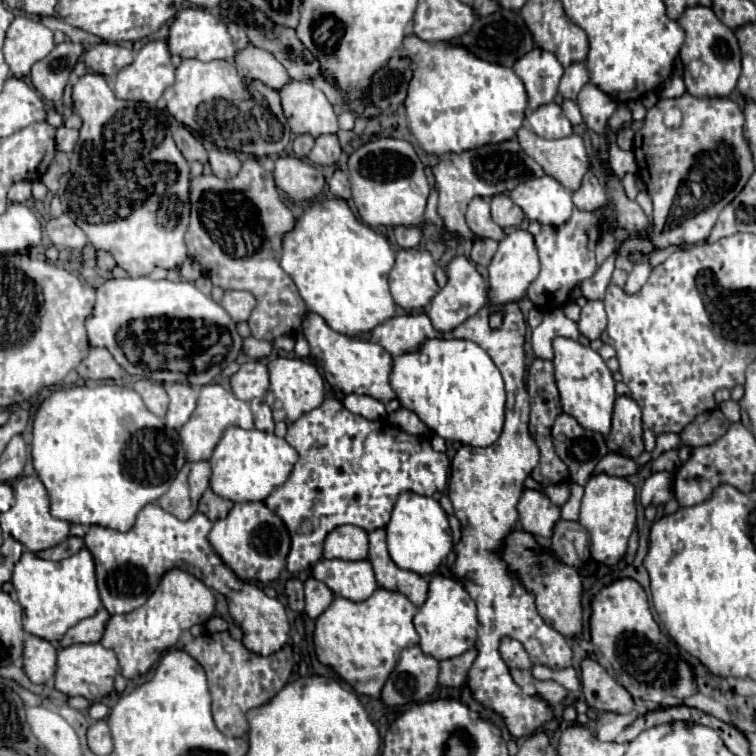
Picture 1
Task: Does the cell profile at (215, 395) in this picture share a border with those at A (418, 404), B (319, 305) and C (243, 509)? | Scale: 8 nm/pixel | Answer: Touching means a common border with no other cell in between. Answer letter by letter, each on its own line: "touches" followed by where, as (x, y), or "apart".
A: apart
B: apart
C: apart

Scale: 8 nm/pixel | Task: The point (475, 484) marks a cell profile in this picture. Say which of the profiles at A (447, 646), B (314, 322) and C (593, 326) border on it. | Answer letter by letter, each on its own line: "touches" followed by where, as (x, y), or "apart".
A: touches (472, 599)
B: touches (383, 347)
C: apart

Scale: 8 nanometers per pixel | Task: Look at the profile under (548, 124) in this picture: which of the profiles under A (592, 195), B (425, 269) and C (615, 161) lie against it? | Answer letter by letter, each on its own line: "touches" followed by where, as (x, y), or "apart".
A: apart
B: apart
C: apart

